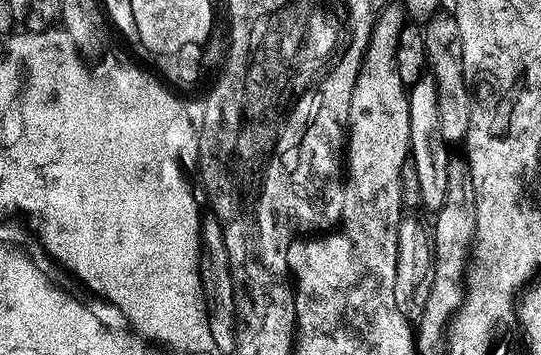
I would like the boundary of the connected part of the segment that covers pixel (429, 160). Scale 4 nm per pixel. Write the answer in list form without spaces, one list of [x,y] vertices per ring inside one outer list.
[[[424,73],[416,83],[410,84],[409,101],[409,152],[410,162],[417,169],[417,189],[421,193],[421,204],[431,213],[445,205],[445,193],[449,189],[449,171],[453,166],[447,157],[449,145],[441,137],[441,116],[437,110],[437,85],[430,73]]]

